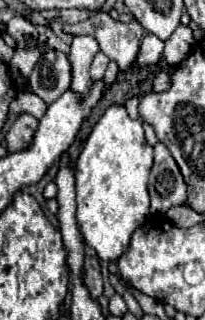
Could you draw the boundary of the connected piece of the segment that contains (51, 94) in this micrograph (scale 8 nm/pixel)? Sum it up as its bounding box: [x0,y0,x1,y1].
[29,49,71,105]

